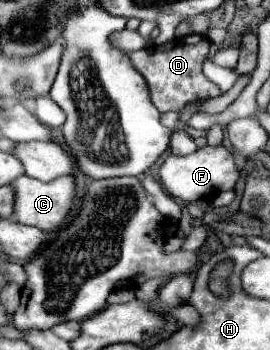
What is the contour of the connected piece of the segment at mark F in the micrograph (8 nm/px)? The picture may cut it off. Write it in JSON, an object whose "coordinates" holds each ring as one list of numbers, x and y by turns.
{"coordinates":[[205,145,187,157,169,155,159,167,157,177,165,193,169,193,173,199,181,199,183,203,191,203,203,197,213,197,225,189,233,189,239,179,239,171,235,167,235,159,231,151,227,151,223,145,221,147]]}

